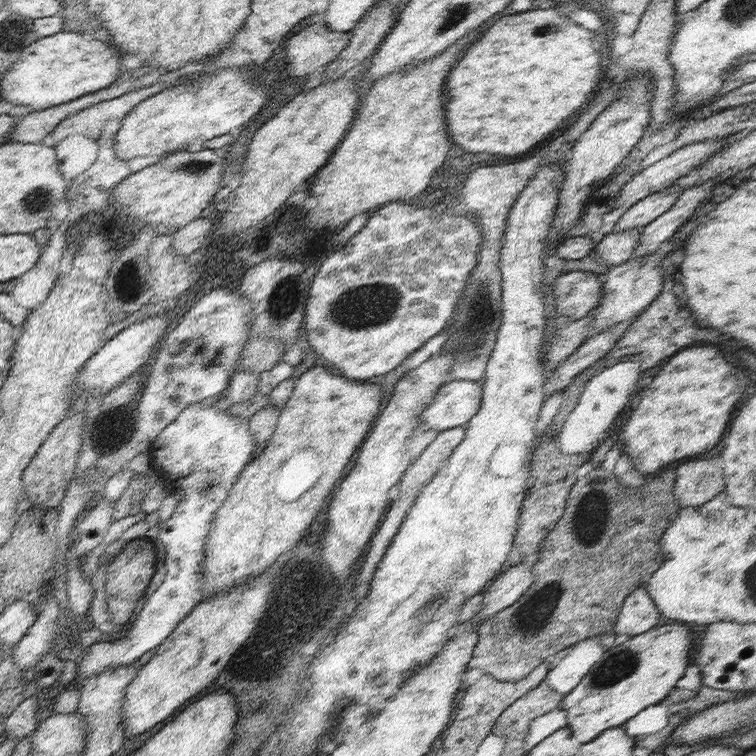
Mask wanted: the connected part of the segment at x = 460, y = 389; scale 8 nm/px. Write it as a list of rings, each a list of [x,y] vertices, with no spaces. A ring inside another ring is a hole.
[[[450,379],[434,393],[432,402],[421,411],[420,429],[435,430],[466,425],[478,412],[483,393],[479,381]]]

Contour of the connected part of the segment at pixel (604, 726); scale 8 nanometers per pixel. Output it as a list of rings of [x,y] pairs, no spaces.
[[[679,622],[664,624],[658,628],[652,627],[642,634],[620,639],[618,643],[606,648],[602,657],[593,664],[584,679],[562,699],[560,704],[560,708],[567,714],[568,726],[574,732],[574,736],[580,738],[580,742],[590,742],[600,732],[623,726],[641,710],[666,699],[690,664],[690,650],[693,650],[692,638],[694,638],[694,632],[686,624]]]

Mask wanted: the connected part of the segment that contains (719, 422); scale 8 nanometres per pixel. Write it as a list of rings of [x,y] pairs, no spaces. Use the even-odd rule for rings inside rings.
[[[696,346],[680,352],[680,386],[676,386],[676,356],[660,370],[654,382],[642,392],[640,406],[630,414],[620,432],[622,452],[632,458],[642,474],[654,474],[660,468],[683,458],[694,458],[722,438],[736,402],[744,394],[748,378],[734,368],[720,350]]]

